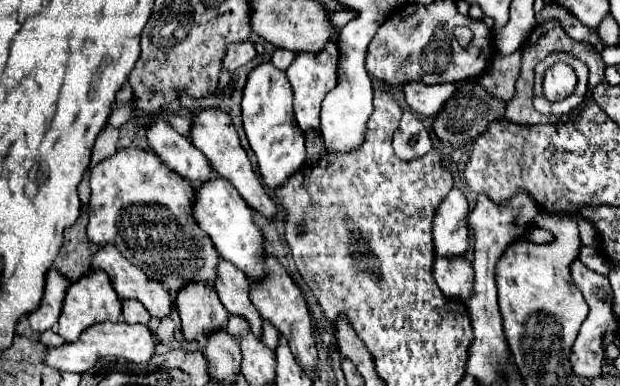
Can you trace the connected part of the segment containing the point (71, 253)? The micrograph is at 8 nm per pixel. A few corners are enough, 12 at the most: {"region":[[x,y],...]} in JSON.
{"region":[[88,210],[64,230],[54,268],[70,282],[92,270],[100,248],[86,238]]}

